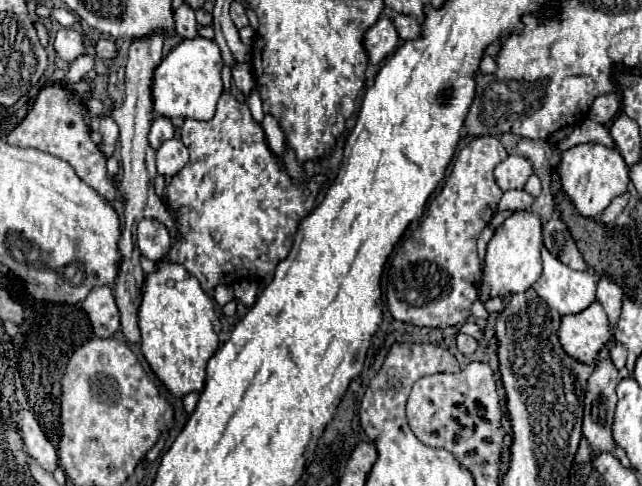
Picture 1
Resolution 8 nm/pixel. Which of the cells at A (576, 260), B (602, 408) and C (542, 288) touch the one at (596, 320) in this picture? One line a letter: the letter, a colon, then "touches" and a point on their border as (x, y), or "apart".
A: apart
B: touches (600, 350)
C: touches (579, 311)

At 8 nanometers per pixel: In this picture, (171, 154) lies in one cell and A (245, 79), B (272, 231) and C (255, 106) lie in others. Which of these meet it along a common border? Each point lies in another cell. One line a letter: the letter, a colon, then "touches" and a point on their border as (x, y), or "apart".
A: apart
B: touches (188, 155)
C: apart

